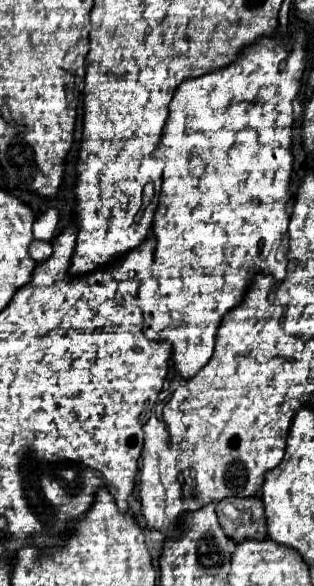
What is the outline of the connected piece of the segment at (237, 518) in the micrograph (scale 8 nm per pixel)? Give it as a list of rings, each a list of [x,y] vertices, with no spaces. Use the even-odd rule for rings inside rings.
[[[230,498],[222,500],[216,504],[216,514],[220,520],[220,526],[228,538],[232,538],[236,544],[244,542],[246,538],[250,540],[266,540],[268,530],[266,530],[266,516],[264,516],[264,504],[260,498]]]

